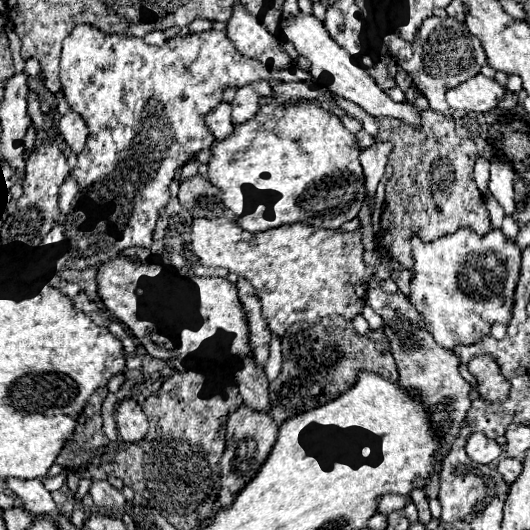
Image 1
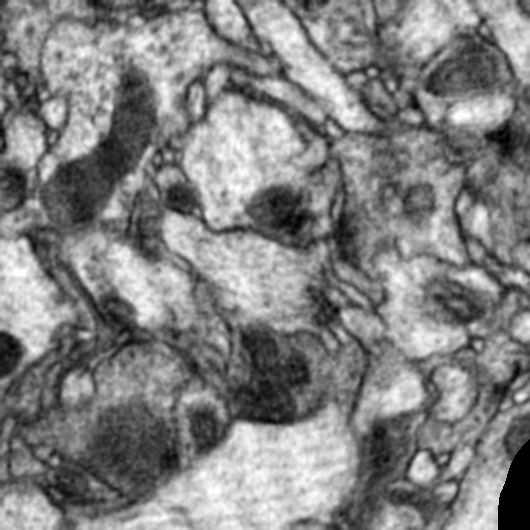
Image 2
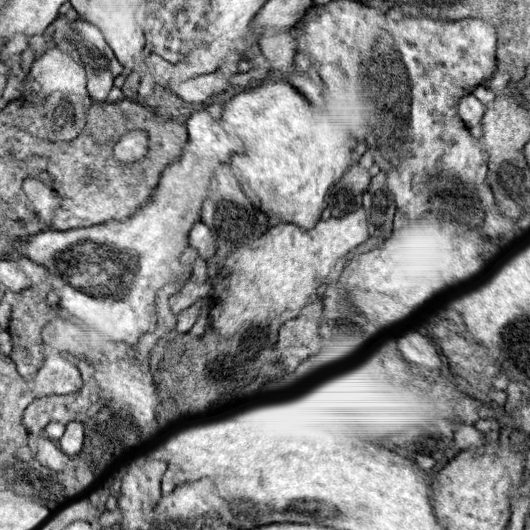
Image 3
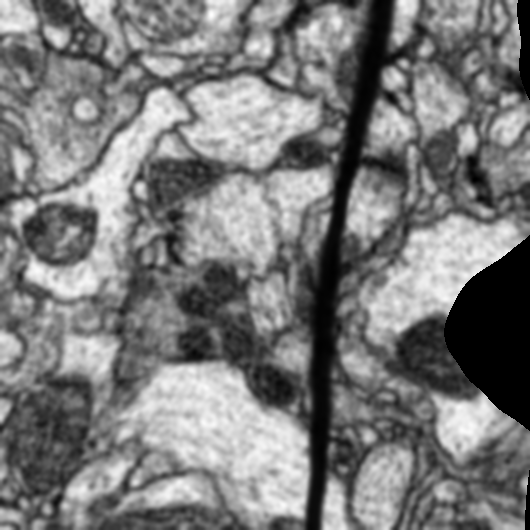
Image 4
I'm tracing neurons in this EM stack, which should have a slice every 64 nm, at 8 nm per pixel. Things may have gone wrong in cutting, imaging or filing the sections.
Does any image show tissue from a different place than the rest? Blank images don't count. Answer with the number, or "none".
none

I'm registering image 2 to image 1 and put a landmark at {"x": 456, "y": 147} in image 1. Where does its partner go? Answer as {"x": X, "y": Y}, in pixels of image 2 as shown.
{"x": 442, "y": 174}

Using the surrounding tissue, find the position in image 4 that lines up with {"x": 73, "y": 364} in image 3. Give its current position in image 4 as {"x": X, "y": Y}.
{"x": 20, "y": 336}

